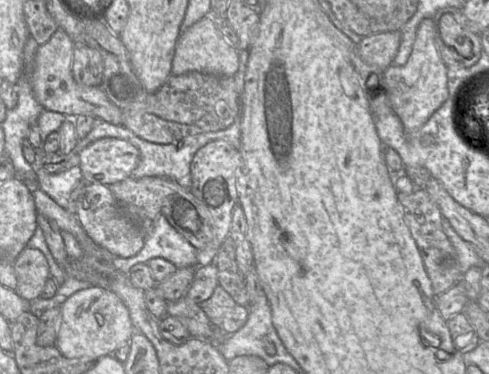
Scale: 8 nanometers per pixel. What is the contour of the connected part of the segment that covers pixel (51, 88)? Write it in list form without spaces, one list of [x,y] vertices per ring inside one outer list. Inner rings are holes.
[[[61,29],[55,31],[46,43],[38,46],[31,77],[37,101],[44,110],[64,114],[67,118],[89,115],[113,125],[122,125],[122,110],[111,103],[99,87],[83,86],[74,80],[71,71],[74,47],[74,42]]]

